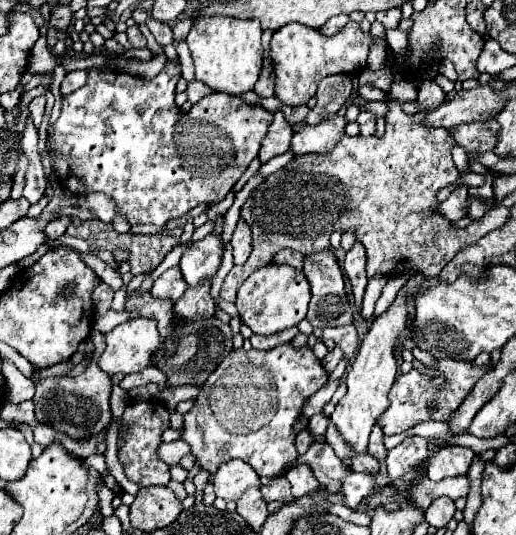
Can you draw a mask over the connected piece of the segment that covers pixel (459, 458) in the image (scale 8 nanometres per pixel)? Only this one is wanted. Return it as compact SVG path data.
M441 446L429 456L427 478L439 482L451 476L465 476L469 472L473 458L475 458L475 452L471 448Z

